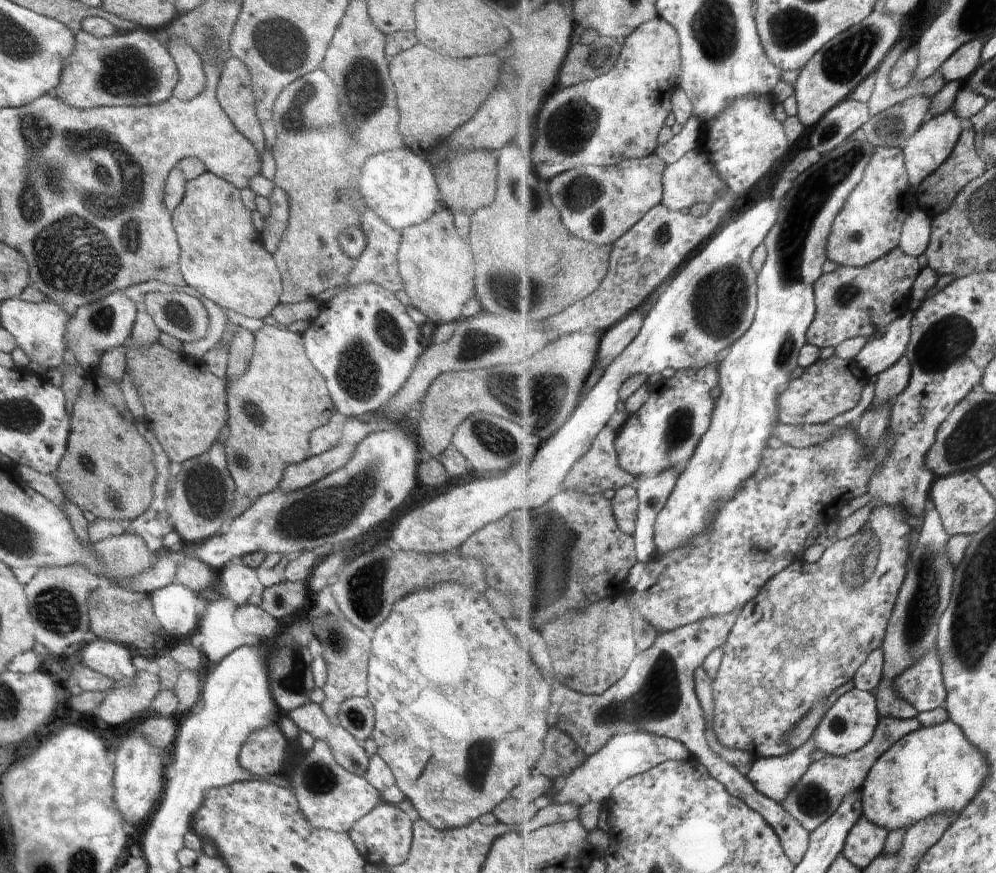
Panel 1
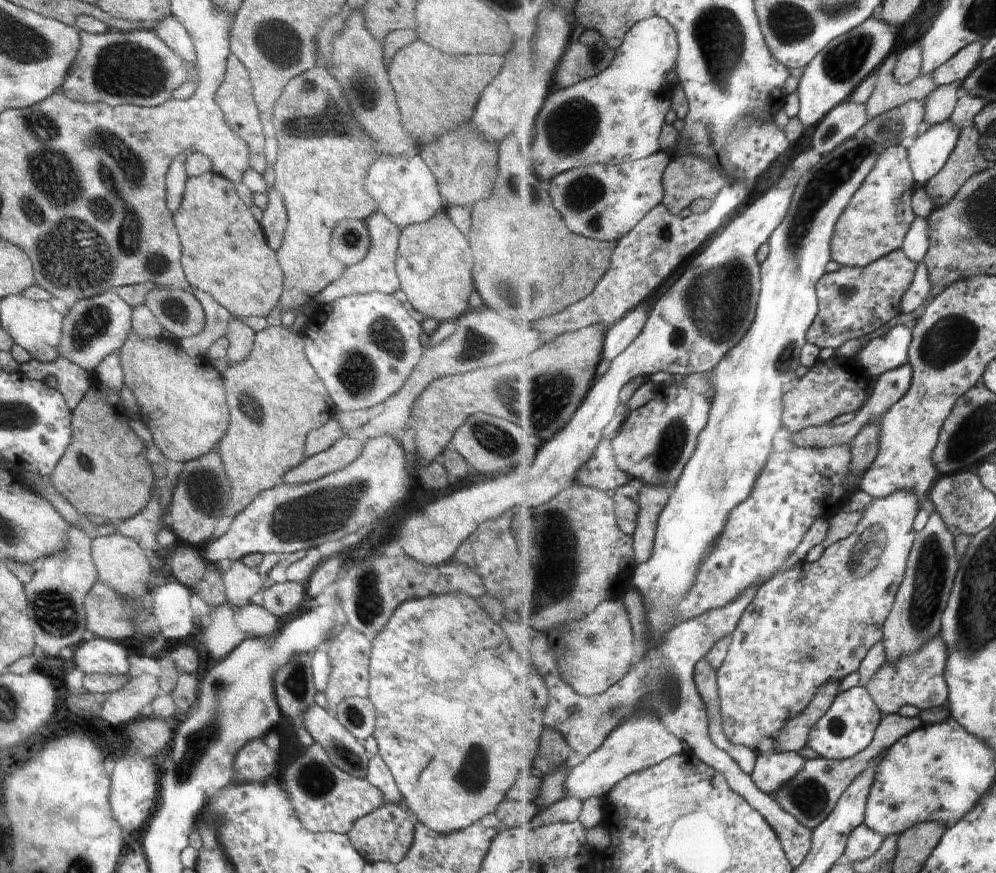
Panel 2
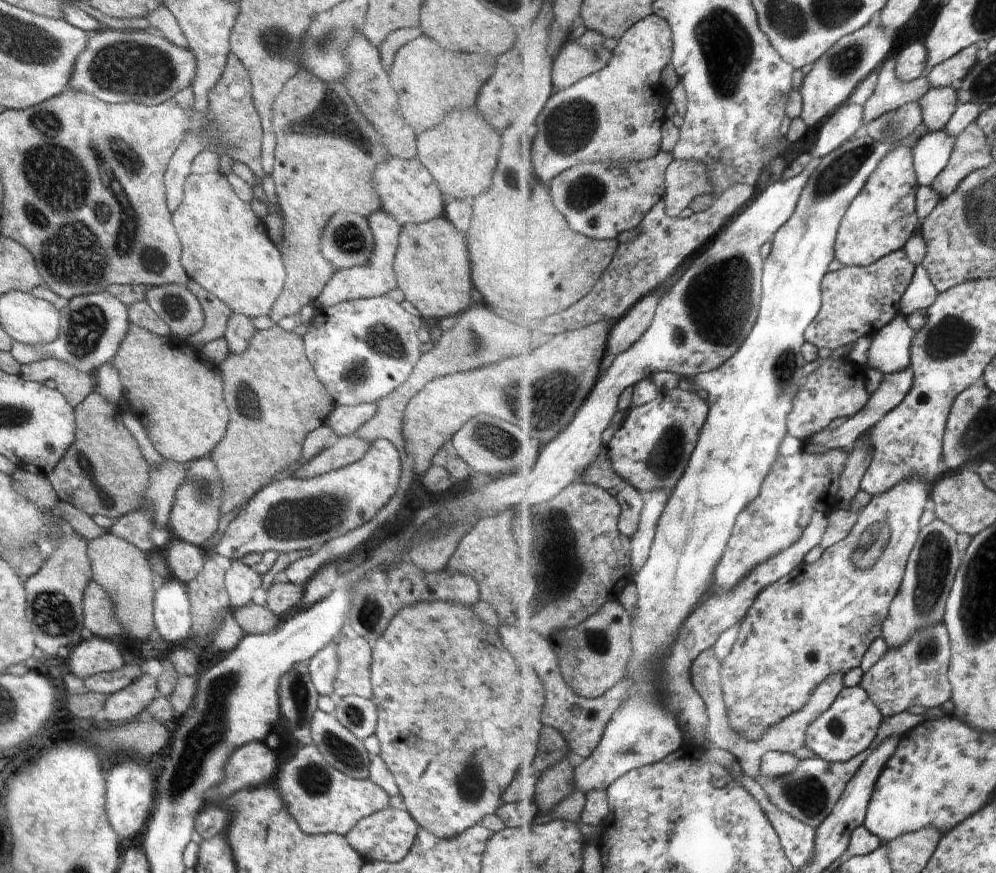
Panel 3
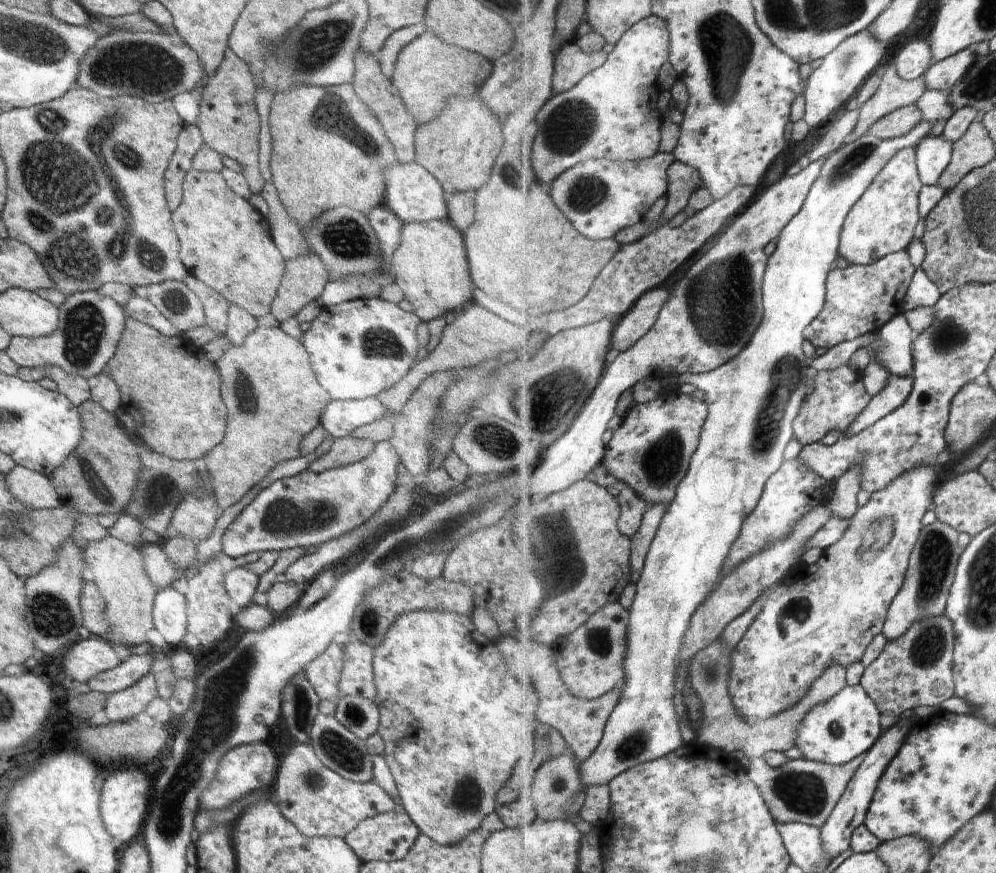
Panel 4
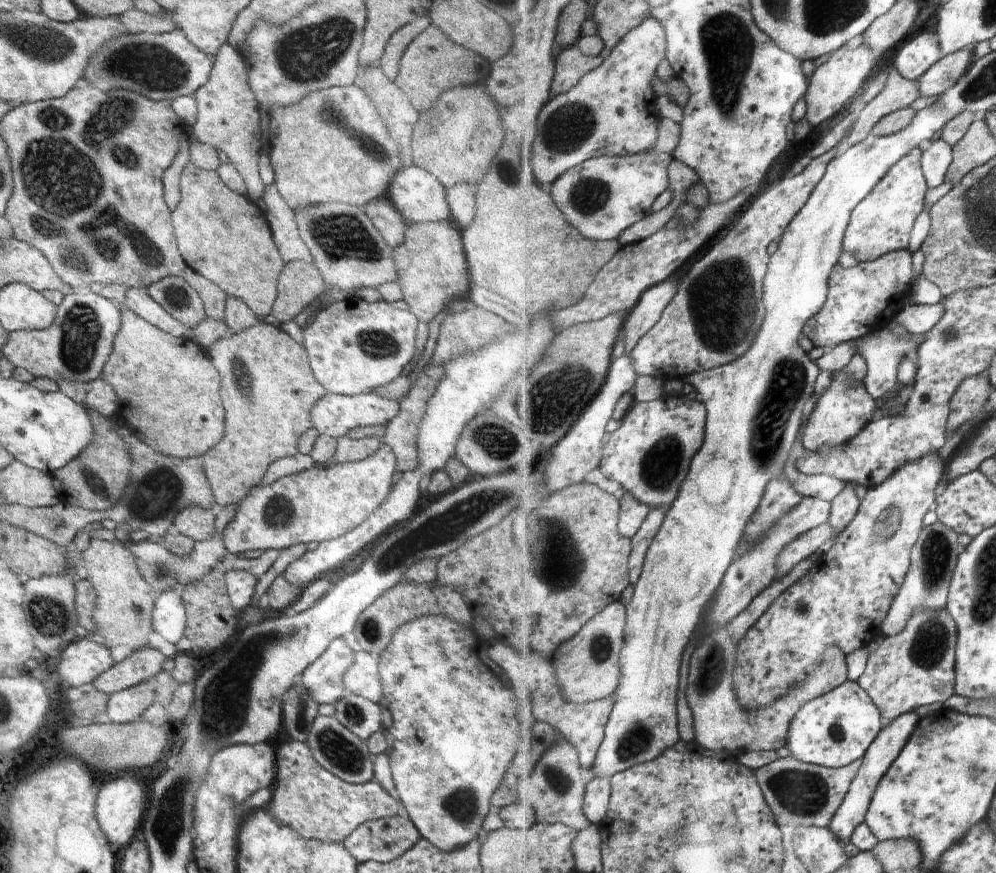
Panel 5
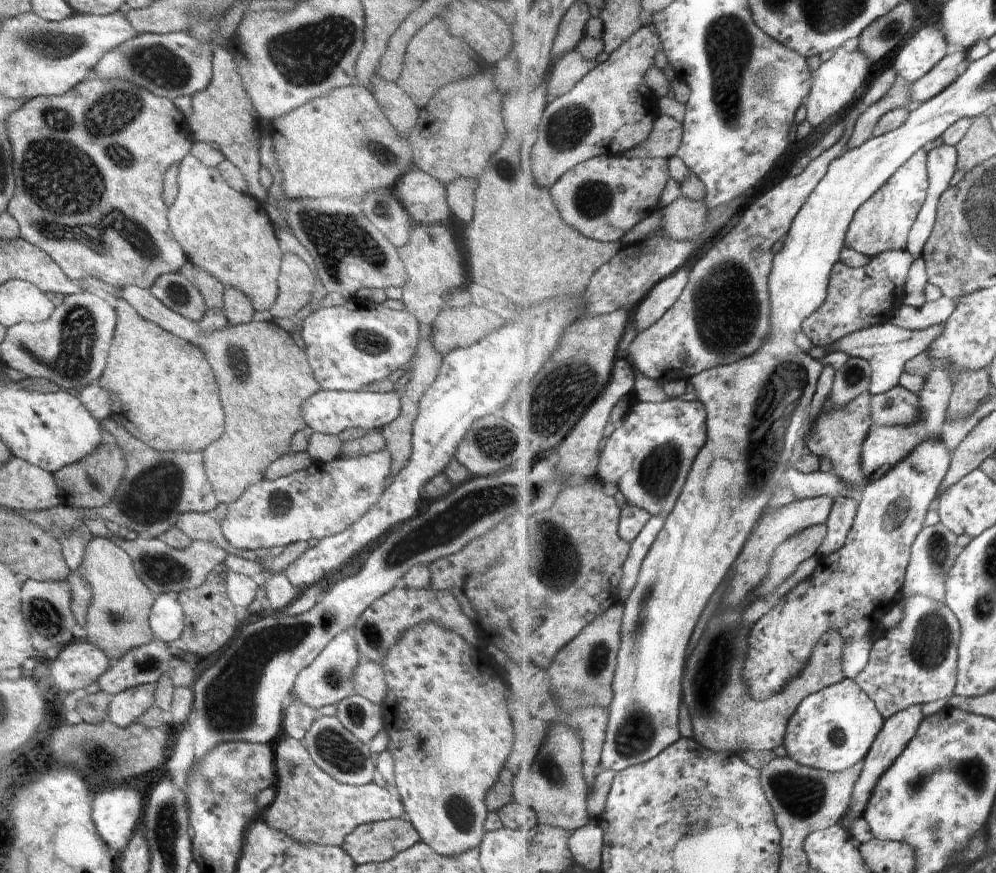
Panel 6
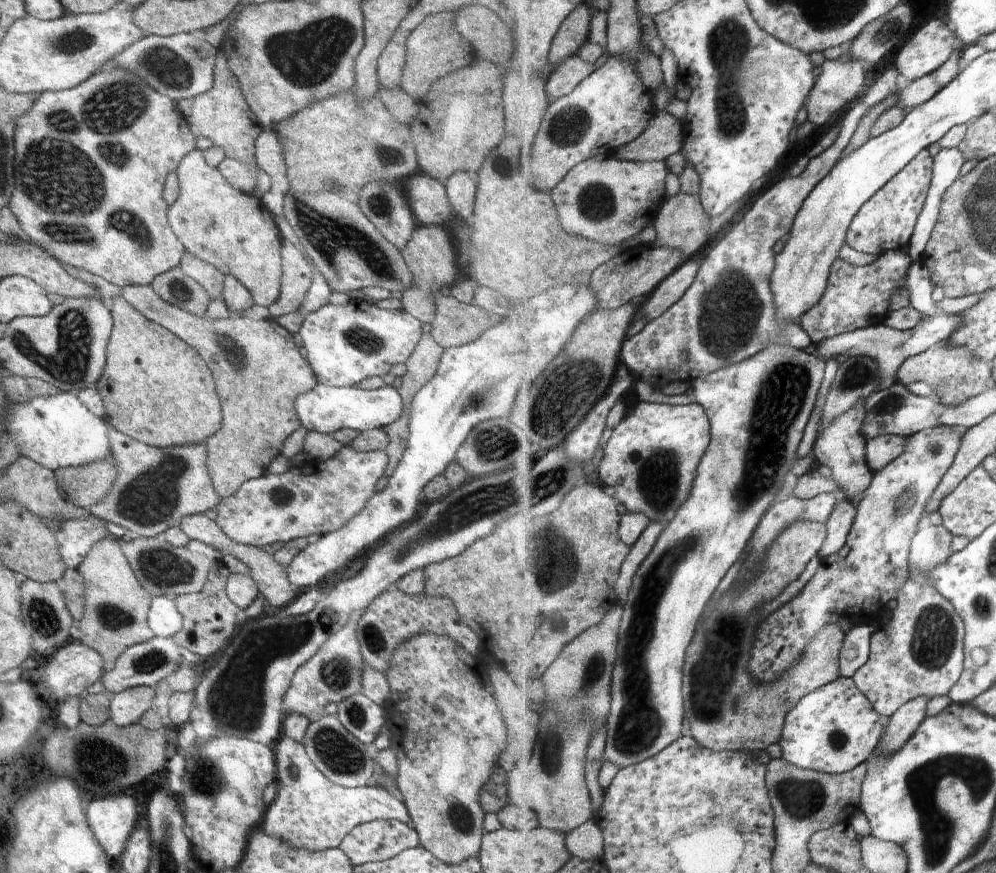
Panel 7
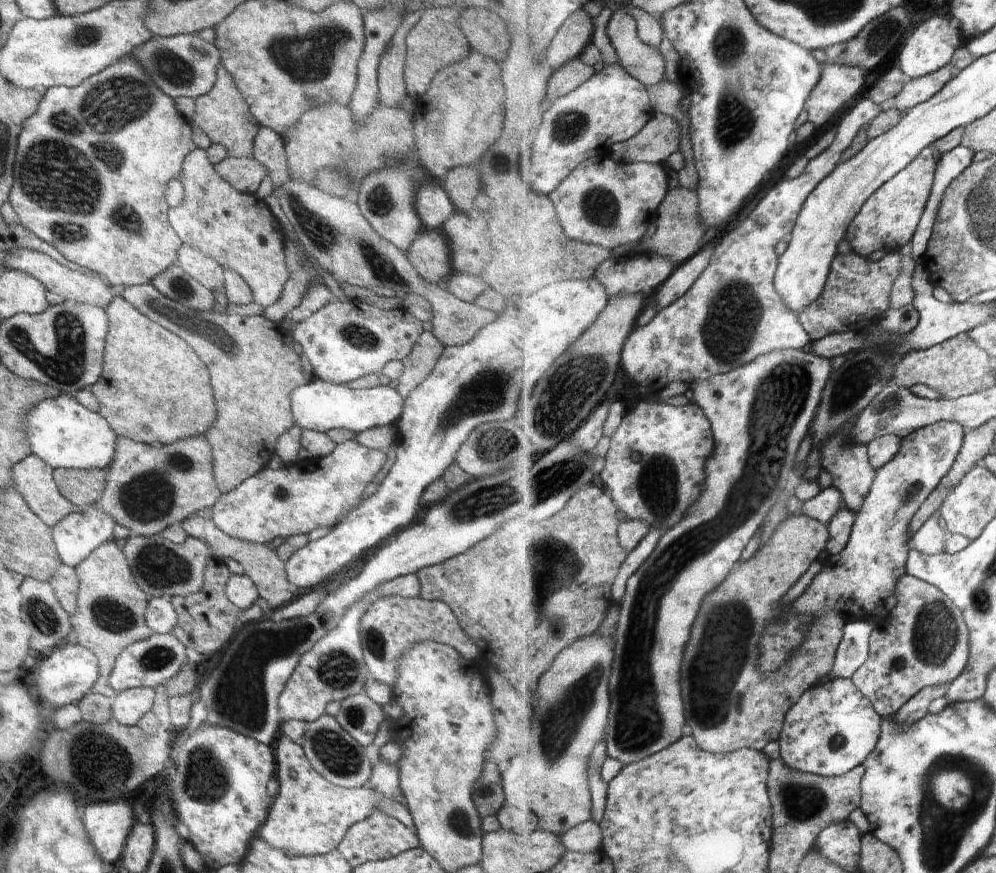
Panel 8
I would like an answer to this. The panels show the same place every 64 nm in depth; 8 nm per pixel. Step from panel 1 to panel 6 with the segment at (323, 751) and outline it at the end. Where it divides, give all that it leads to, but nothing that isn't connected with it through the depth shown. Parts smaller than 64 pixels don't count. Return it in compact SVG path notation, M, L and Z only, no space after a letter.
M286 736L276 744L273 752L276 766L275 798L260 812L260 817L270 827L274 826L274 830L280 830L286 837L298 842L298 845L340 847L344 838L358 826L389 819L409 822L402 802L388 788L380 788L372 783L365 786L341 784L318 769L301 741Z

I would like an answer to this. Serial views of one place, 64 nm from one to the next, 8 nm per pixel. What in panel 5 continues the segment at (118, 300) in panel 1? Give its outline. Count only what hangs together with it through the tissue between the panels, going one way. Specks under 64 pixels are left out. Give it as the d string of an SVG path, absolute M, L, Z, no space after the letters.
M90 291L90 294L65 296L57 307L52 326L44 330L17 330L8 333L8 342L1 353L14 368L28 370L37 378L58 378L68 382L96 380L103 373L104 365L112 354L112 346L120 325L122 314L119 306Z

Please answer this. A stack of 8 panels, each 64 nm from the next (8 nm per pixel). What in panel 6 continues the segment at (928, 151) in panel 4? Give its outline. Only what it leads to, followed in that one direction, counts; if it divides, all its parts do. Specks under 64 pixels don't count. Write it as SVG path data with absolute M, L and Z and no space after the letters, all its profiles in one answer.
M943 142L930 147L929 198L925 202L909 238L909 251L914 258L924 256L924 250L938 222L938 206L942 195L950 188L958 170L959 152L955 146Z

